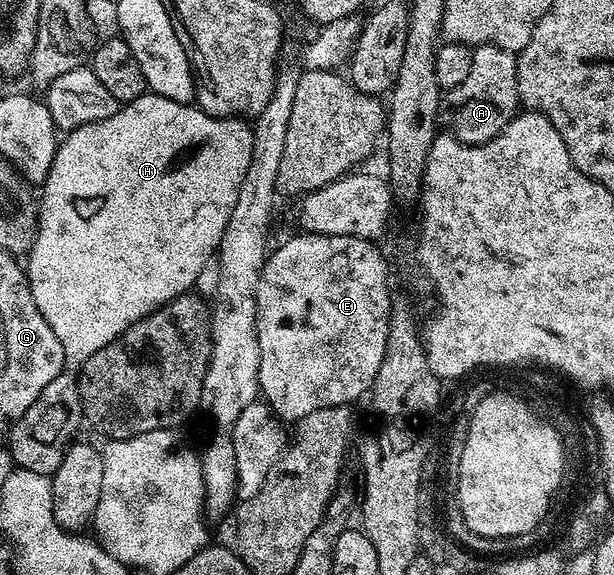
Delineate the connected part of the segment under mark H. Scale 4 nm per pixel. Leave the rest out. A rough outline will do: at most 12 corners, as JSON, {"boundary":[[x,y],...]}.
{"boundary":[[146,91],[56,146],[26,280],[65,358],[189,292],[253,126]]}

